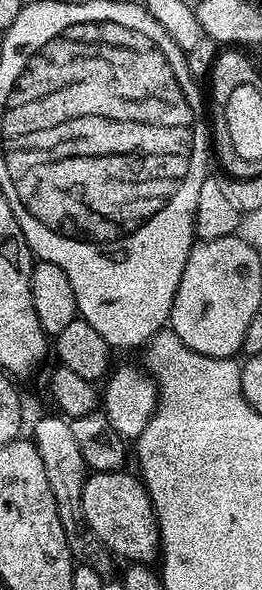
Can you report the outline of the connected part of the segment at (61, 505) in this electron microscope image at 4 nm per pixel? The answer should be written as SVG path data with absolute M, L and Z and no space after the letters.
M55 416L38 418L30 433L30 439L38 447L38 455L42 455L46 479L50 482L50 491L54 491L58 519L62 519L68 545L72 550L80 551L87 547L88 541L90 542L90 534L84 524L84 512L80 509L80 492L90 470L82 459L82 451L78 451L78 443L74 443L71 424L63 416Z

